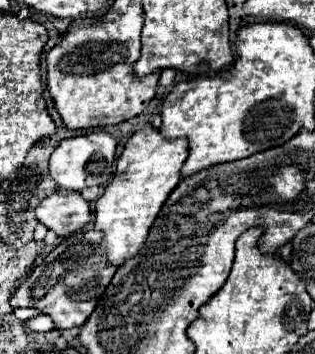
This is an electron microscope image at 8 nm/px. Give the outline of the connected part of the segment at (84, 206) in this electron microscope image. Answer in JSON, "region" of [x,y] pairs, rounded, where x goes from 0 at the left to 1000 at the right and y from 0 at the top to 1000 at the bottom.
{"region":[[[175,540],[124,573],[111,602],[187,669],[213,669],[289,624],[289,585],[244,540]]]}

